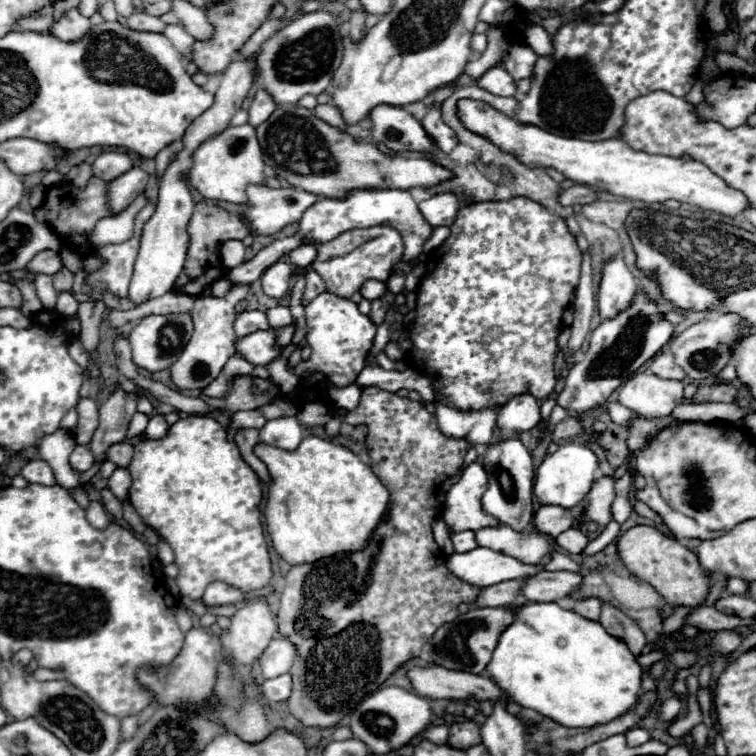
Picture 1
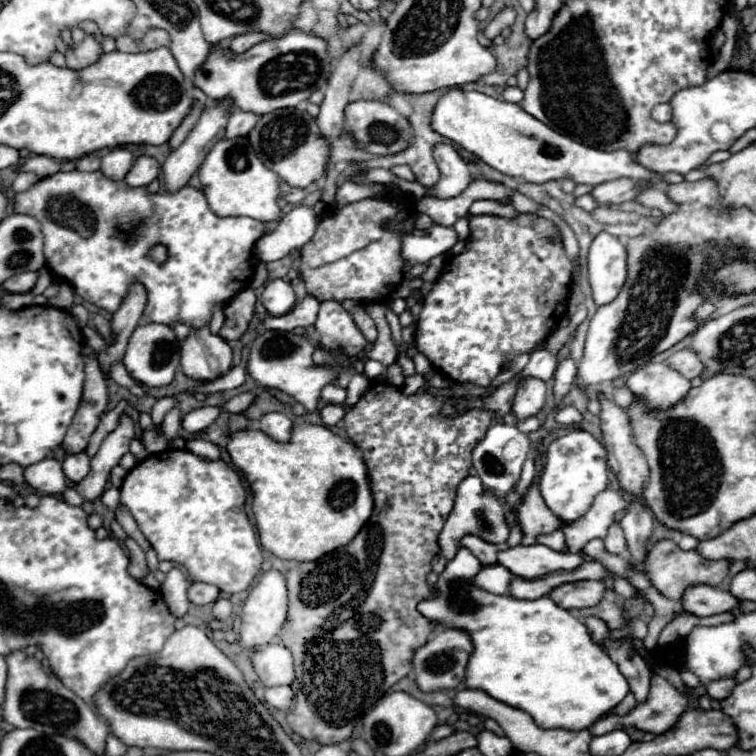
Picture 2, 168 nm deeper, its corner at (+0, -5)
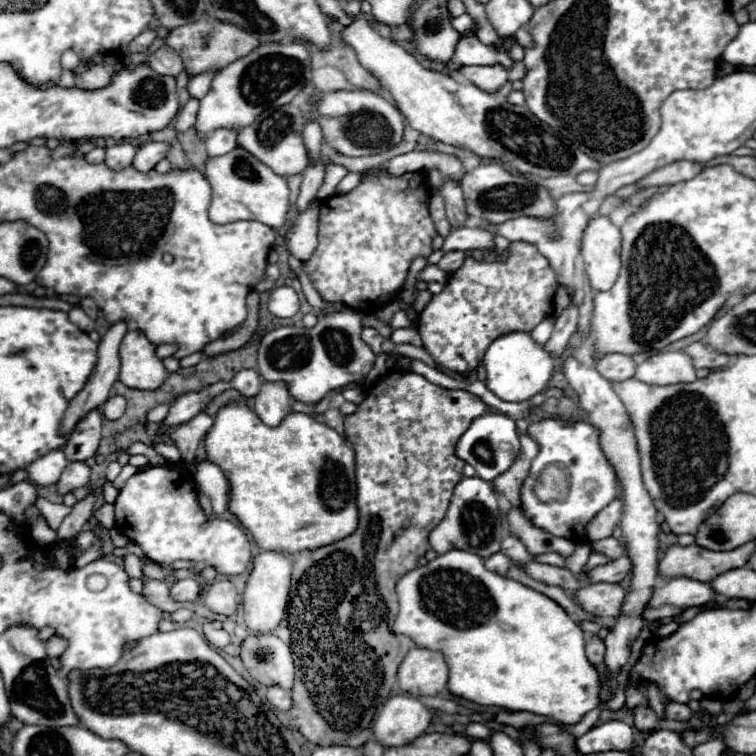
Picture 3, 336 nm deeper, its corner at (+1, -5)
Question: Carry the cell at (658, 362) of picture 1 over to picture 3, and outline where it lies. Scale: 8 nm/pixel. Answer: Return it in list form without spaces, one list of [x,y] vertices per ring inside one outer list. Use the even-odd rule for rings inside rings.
[[[701,341],[689,345],[685,351],[693,357],[697,369],[701,369],[701,367],[707,367],[707,369],[721,369],[721,367],[725,367],[725,365],[729,365],[729,363],[733,361],[731,355],[717,353],[717,351],[713,351],[713,349],[709,349],[709,347],[707,347],[705,343],[701,343]]]

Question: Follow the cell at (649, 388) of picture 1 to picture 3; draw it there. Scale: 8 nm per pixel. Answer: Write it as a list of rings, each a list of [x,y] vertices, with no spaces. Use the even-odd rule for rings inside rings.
[[[681,349],[663,351],[645,359],[637,365],[635,377],[651,385],[675,385],[697,379],[693,359]]]

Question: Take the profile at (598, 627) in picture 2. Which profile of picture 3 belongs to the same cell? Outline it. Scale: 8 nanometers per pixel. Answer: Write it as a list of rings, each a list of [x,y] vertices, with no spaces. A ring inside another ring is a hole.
[[[593,637],[589,643],[587,643],[587,659],[591,665],[599,665],[603,663],[603,655],[605,655],[605,645],[599,637]]]

